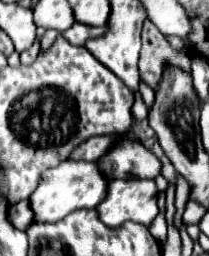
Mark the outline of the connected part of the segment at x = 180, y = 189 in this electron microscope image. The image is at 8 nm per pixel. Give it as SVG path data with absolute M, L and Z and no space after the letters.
M178 175L176 189L175 189L175 207L176 213L174 215L174 225L179 230L181 226L181 218L185 211L186 204L189 200L190 187L188 182L181 176Z

